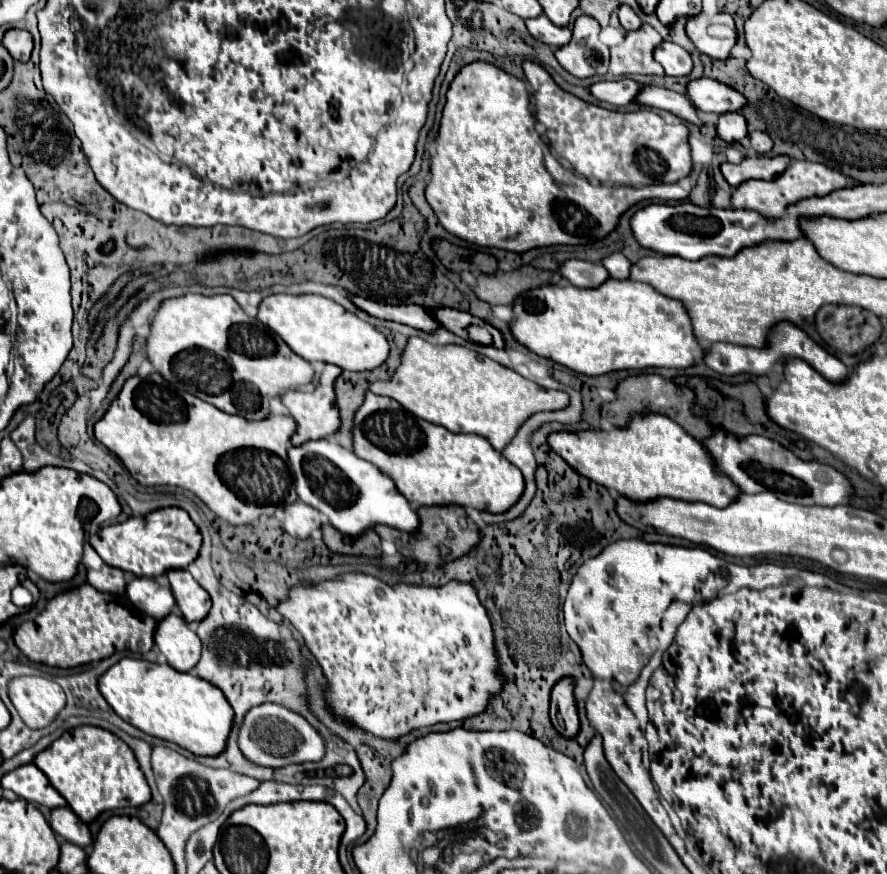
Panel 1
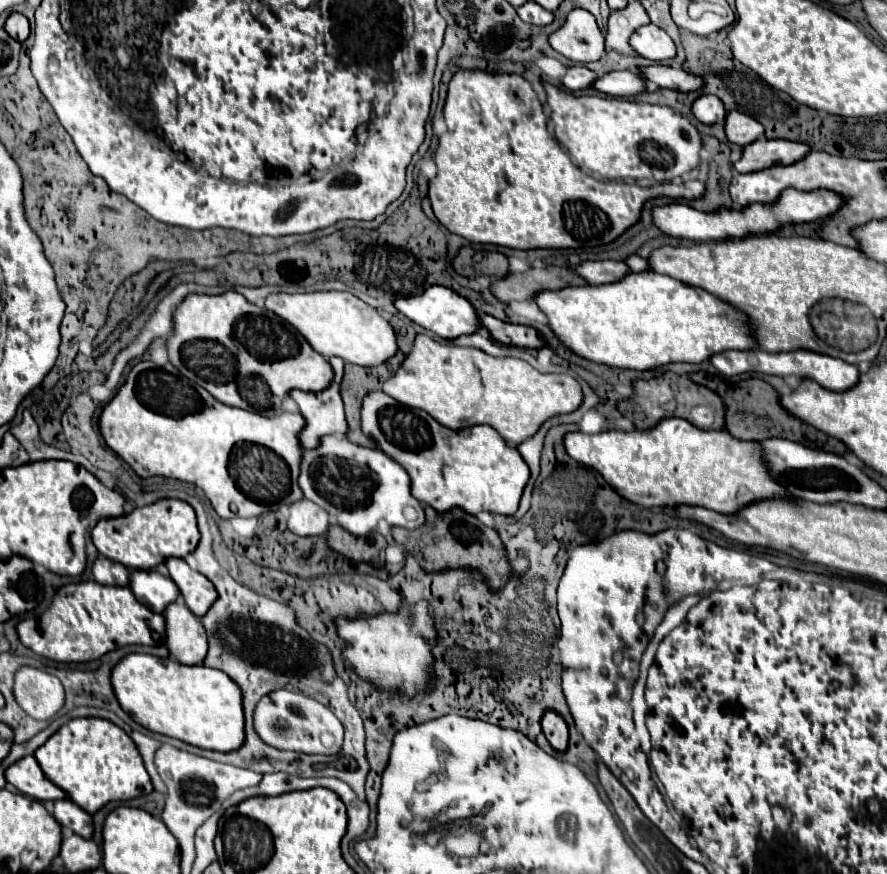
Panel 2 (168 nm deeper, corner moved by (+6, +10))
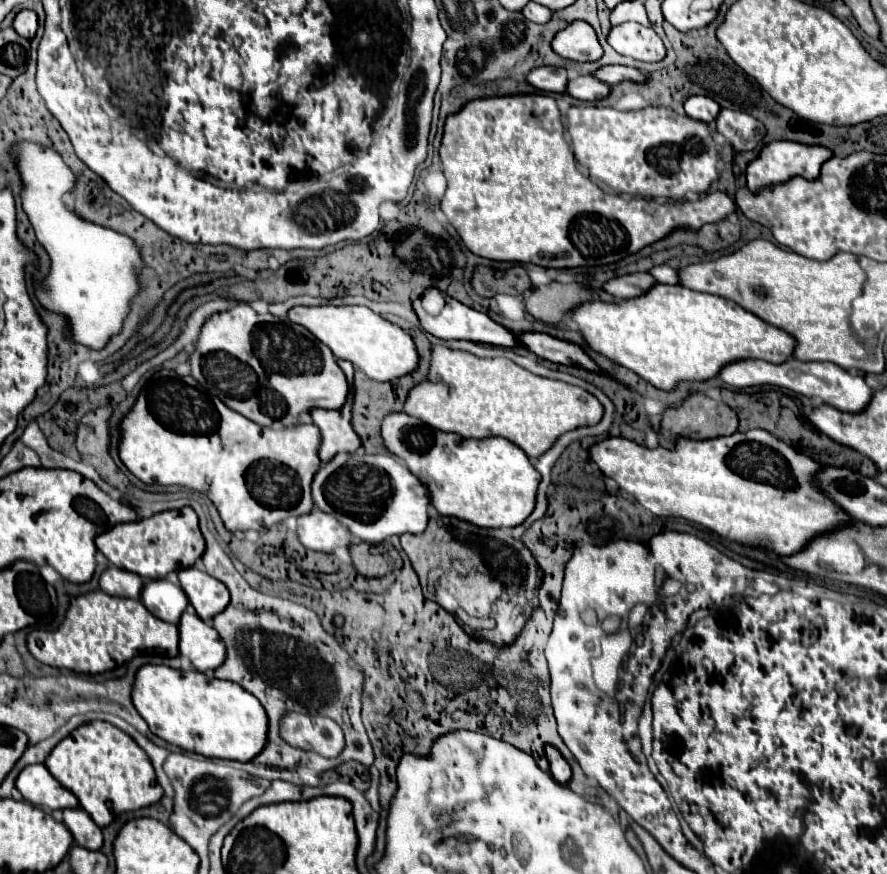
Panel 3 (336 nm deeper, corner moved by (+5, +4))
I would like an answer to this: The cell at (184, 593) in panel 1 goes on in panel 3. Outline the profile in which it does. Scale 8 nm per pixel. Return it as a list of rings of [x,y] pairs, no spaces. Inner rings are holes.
[[[183,567],[177,571],[181,589],[189,597],[189,603],[195,607],[197,615],[207,621],[213,615],[221,613],[229,603],[229,591],[227,587],[213,579],[211,575],[195,569],[195,567]]]

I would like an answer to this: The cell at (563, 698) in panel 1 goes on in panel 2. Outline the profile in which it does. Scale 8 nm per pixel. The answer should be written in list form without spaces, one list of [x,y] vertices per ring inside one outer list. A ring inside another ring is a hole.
[[[548,711],[542,717],[542,731],[544,731],[544,735],[546,735],[546,739],[548,739],[548,743],[552,745],[554,751],[558,751],[558,753],[566,751],[566,747],[568,747],[568,727],[558,713]]]

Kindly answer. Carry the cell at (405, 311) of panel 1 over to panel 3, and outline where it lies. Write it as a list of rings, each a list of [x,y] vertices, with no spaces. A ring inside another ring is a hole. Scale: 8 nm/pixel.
[[[429,289],[423,297],[413,301],[413,311],[415,311],[421,327],[439,339],[465,339],[465,341],[475,341],[475,343],[499,345],[499,347],[517,345],[517,337],[511,331],[507,331],[505,327],[501,327],[499,323],[489,319],[485,313],[475,311],[457,299],[451,299],[447,293],[439,291],[439,289]]]

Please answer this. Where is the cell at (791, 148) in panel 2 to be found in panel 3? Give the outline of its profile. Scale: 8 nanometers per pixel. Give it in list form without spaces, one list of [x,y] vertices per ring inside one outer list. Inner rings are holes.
[[[773,141],[765,145],[761,153],[747,165],[747,187],[755,191],[771,183],[783,183],[795,175],[803,175],[805,179],[815,179],[819,175],[819,167],[827,157],[831,157],[831,153],[825,147],[801,145],[795,141]]]

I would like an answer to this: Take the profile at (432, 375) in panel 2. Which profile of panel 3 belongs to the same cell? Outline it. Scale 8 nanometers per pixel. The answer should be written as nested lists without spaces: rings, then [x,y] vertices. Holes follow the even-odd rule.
[[[435,345],[431,349],[431,369],[429,369],[429,379],[417,383],[403,405],[403,411],[407,415],[413,415],[421,419],[423,423],[449,431],[449,433],[459,433],[461,437],[505,437],[517,447],[521,447],[529,459],[537,459],[543,455],[551,443],[581,425],[595,425],[603,417],[603,405],[585,389],[555,381],[555,379],[545,379],[539,375],[533,375],[531,371],[519,367],[517,363],[505,359],[505,357],[495,357],[495,359],[481,359],[471,353],[463,351],[453,351],[441,345]]]

